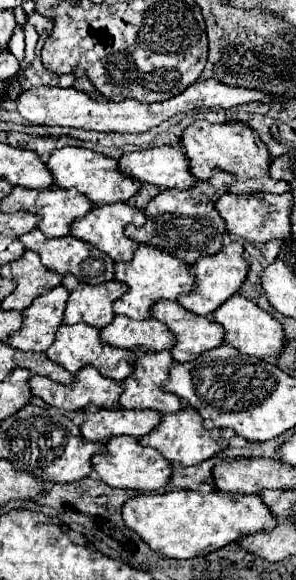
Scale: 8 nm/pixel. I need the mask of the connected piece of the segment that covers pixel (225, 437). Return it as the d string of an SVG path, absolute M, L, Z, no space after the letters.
M187 406L175 414L163 414L159 428L155 428L147 436L143 436L139 442L143 446L151 446L151 448L159 450L173 464L195 466L211 456L217 456L225 448L229 448L229 438L233 438L233 436L235 436L235 432L231 428L215 428L215 430L203 428L203 420L201 420L199 412L195 412L195 408Z

